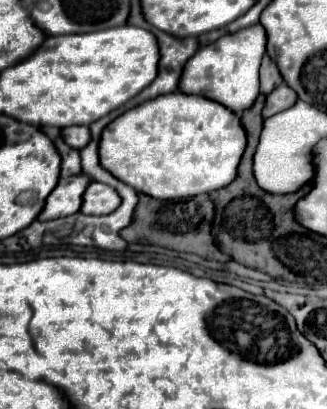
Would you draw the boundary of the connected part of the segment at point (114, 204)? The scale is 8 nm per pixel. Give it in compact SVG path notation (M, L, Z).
M92 180L82 194L80 210L82 210L82 214L110 214L118 208L118 202L120 202L120 198L110 186Z

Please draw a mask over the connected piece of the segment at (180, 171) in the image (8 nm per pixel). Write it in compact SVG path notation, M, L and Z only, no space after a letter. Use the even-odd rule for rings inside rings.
M182 92L164 94L152 100L142 102L140 106L126 110L116 120L112 120L104 130L98 146L100 166L112 176L132 186L140 194L152 198L186 198L196 194L208 194L228 186L236 178L242 152L246 148L246 132L240 126L240 118L230 110L224 110L222 104L212 102L202 96L190 96Z

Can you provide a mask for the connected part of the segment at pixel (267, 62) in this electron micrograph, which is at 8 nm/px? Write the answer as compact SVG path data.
M270 56L262 58L262 66L260 66L260 86L264 94L270 94L276 86L282 84L282 76L278 74L276 64L270 60Z

